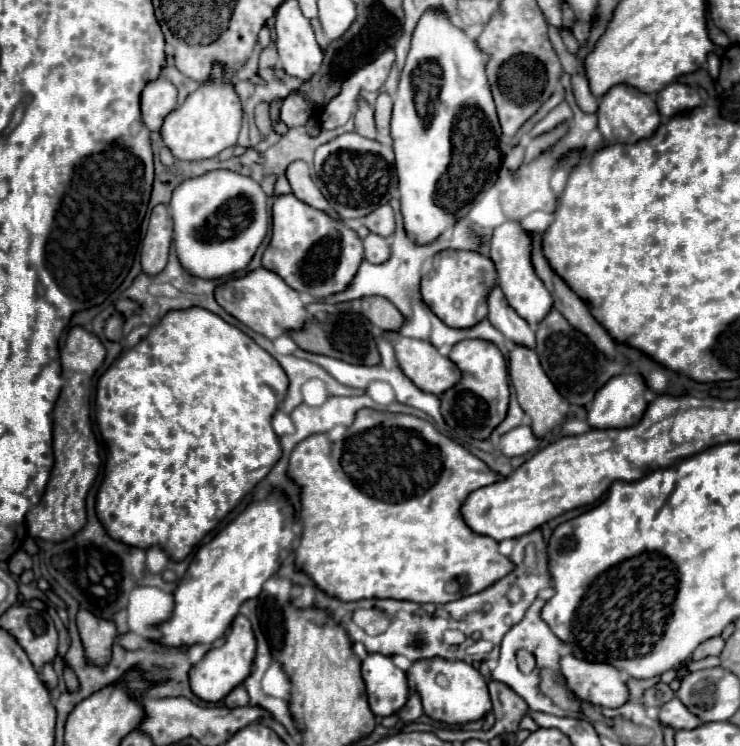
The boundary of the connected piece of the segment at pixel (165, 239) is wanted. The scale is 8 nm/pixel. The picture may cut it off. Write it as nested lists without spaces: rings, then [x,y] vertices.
[[[166,204],[152,208],[148,232],[142,246],[142,272],[158,274],[164,270],[172,242],[172,218]]]

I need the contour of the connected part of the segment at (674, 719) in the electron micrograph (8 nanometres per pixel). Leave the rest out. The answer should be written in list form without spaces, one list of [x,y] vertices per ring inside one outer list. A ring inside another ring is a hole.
[[[672,698],[670,702],[666,702],[662,708],[660,708],[660,722],[662,724],[668,724],[676,730],[692,730],[692,728],[698,728],[702,724],[702,720],[698,716],[694,716],[678,698]]]

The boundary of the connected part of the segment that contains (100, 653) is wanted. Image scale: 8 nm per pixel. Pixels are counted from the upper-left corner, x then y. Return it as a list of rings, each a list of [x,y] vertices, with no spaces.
[[[80,610],[78,618],[78,632],[82,638],[84,654],[88,664],[106,666],[112,658],[112,644],[116,640],[116,626],[102,618],[96,618],[88,610]]]

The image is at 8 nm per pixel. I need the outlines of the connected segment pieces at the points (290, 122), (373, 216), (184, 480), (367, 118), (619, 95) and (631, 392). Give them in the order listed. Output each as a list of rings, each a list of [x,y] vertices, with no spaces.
[[[290,92],[280,106],[280,120],[288,126],[288,128],[300,128],[306,126],[308,118],[310,118],[310,108],[304,102],[304,98],[298,92]]]
[[[384,204],[384,206],[376,208],[376,210],[370,212],[362,222],[364,222],[364,226],[366,226],[370,232],[374,232],[374,234],[378,234],[378,236],[384,236],[384,238],[386,238],[386,236],[392,236],[394,230],[396,230],[394,210],[392,210],[390,204]]]
[[[190,308],[190,310],[172,310],[162,318],[158,326],[150,330],[150,334],[138,342],[134,348],[130,348],[116,364],[112,364],[98,380],[96,388],[96,420],[98,428],[102,434],[102,440],[106,442],[108,448],[108,460],[104,468],[104,480],[98,490],[96,498],[96,514],[106,532],[128,546],[148,550],[152,546],[162,548],[170,560],[180,562],[184,560],[192,548],[210,532],[214,530],[226,514],[230,514],[240,500],[254,490],[254,486],[270,472],[270,468],[280,460],[282,448],[278,442],[278,436],[272,430],[272,414],[276,412],[278,404],[286,398],[286,372],[266,350],[262,350],[250,336],[240,332],[236,326],[230,326],[228,322],[222,322],[216,314],[210,314],[208,310],[202,308]]]
[[[360,98],[358,106],[356,106],[356,114],[354,114],[354,124],[356,124],[356,132],[366,136],[366,138],[376,138],[376,126],[374,126],[374,108]]]
[[[626,84],[612,86],[598,106],[598,130],[608,142],[638,142],[642,138],[650,138],[658,130],[660,122],[662,116],[658,114],[654,98]]]
[[[618,374],[598,390],[590,410],[592,428],[628,428],[636,426],[646,410],[644,378],[640,374]]]

